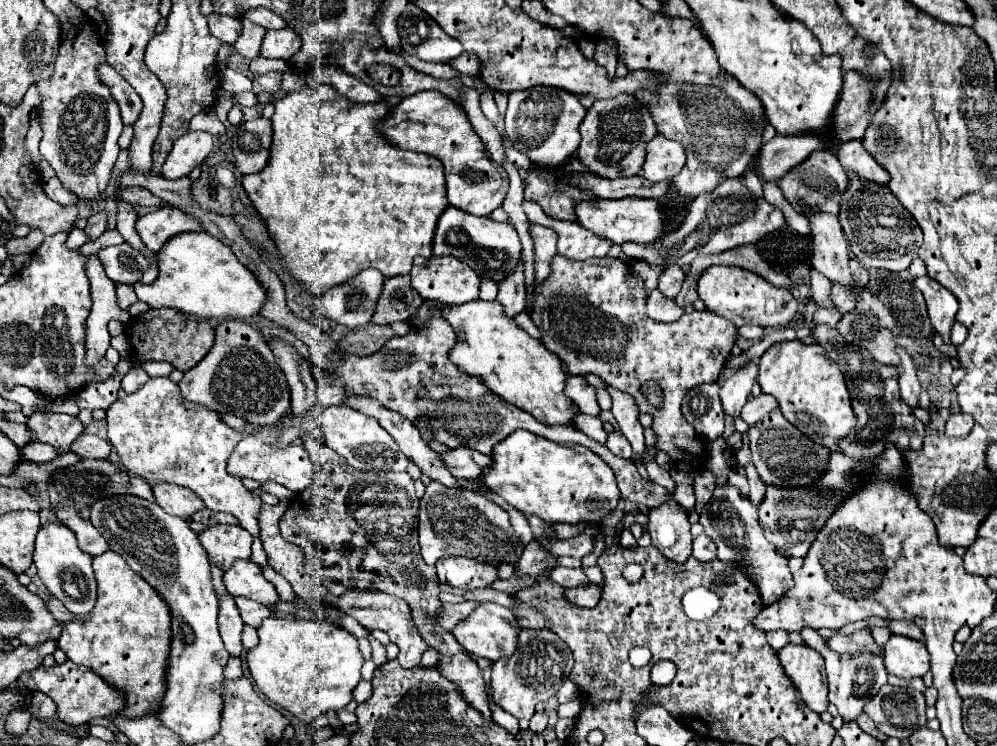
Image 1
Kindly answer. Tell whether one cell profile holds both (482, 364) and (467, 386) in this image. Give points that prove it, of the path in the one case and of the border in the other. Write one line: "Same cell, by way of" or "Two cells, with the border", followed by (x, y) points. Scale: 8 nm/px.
Two cells, with the border (455, 336), (456, 342), (449, 350), (449, 360), (462, 373), (467, 373), (472, 377), (479, 377), (494, 395), (506, 401)

